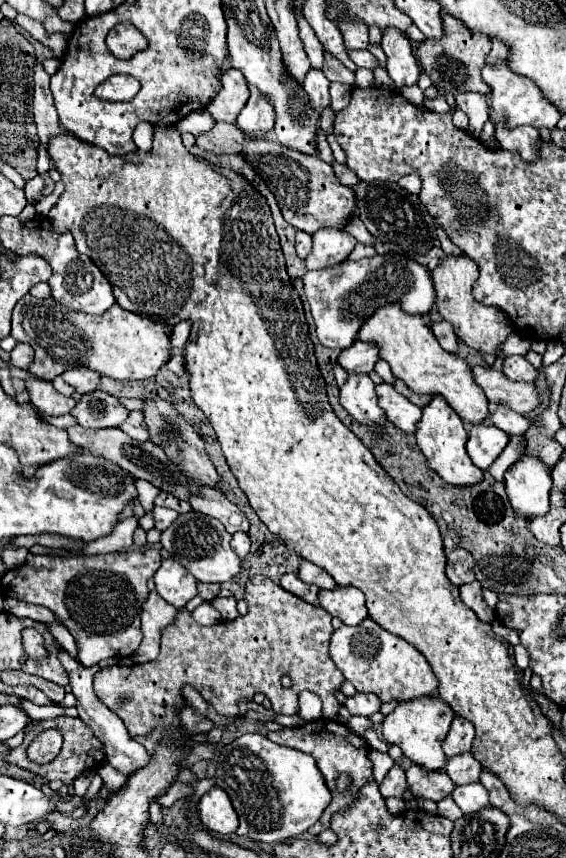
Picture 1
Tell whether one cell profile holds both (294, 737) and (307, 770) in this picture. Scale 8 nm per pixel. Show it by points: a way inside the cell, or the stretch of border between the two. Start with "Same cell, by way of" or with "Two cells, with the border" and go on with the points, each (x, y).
Two cells, with the border (267, 736), (276, 744), (290, 746), (290, 748), (301, 750), (314, 757), (319, 773), (322, 773), (326, 786), (331, 792)

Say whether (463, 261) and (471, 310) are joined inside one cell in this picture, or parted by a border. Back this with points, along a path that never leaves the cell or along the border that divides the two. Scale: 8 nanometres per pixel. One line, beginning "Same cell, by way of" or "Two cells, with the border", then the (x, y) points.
Same cell, by way of (461, 286)

